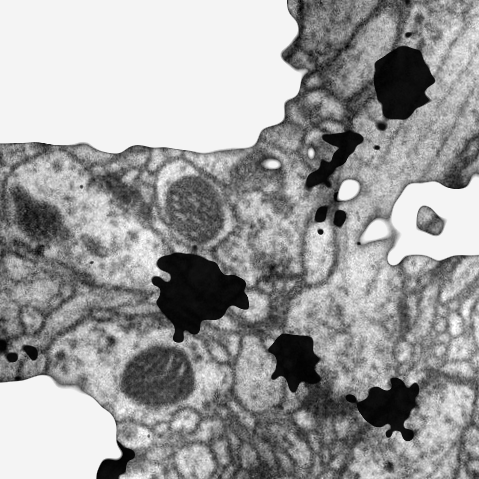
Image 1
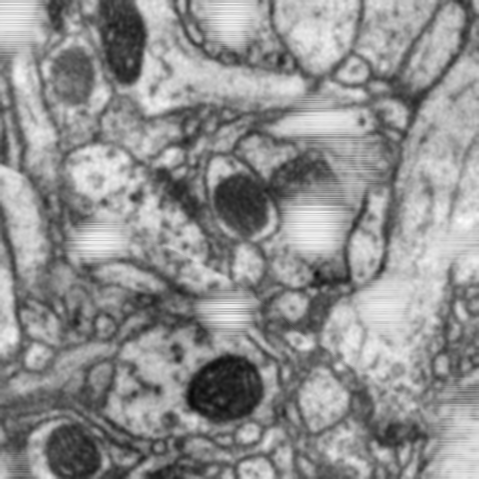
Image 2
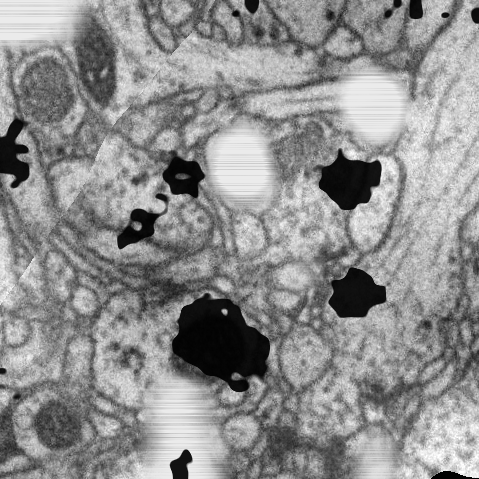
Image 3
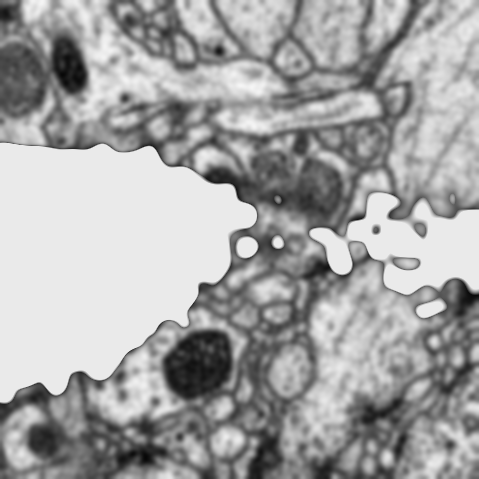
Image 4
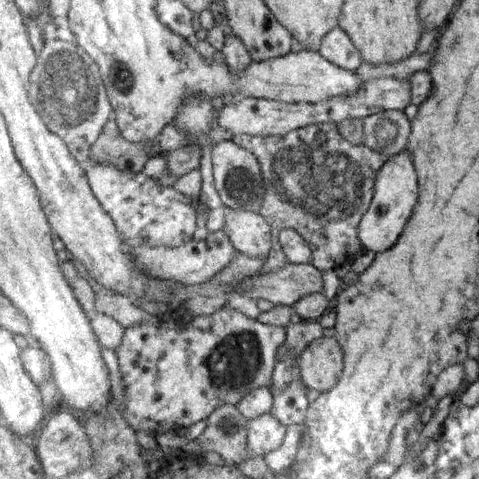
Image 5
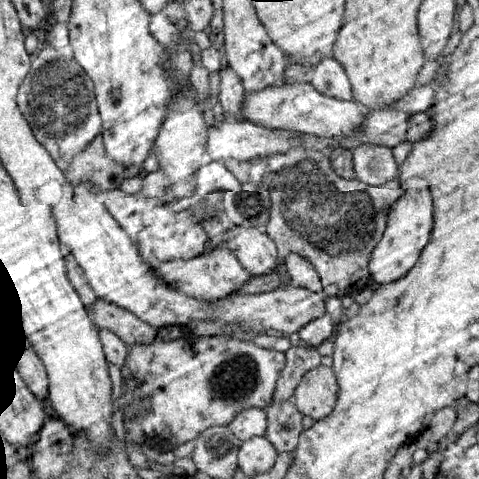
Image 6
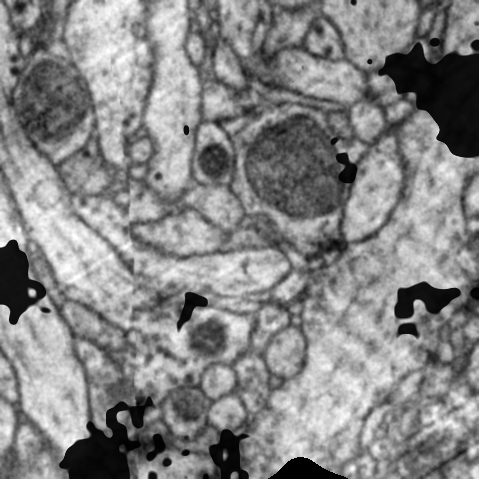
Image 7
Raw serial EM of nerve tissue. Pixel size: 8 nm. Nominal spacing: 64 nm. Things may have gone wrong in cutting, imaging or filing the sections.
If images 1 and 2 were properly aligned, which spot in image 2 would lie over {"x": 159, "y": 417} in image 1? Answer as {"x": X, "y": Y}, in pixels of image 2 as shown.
{"x": 224, "y": 429}

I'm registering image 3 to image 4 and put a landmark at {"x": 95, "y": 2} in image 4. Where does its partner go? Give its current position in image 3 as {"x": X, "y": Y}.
{"x": 123, "y": 14}

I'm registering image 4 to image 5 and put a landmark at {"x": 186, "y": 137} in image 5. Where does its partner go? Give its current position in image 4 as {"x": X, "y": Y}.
{"x": 167, "y": 136}

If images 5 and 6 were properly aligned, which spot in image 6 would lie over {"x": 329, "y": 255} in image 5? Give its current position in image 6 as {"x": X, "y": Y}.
{"x": 335, "y": 283}

